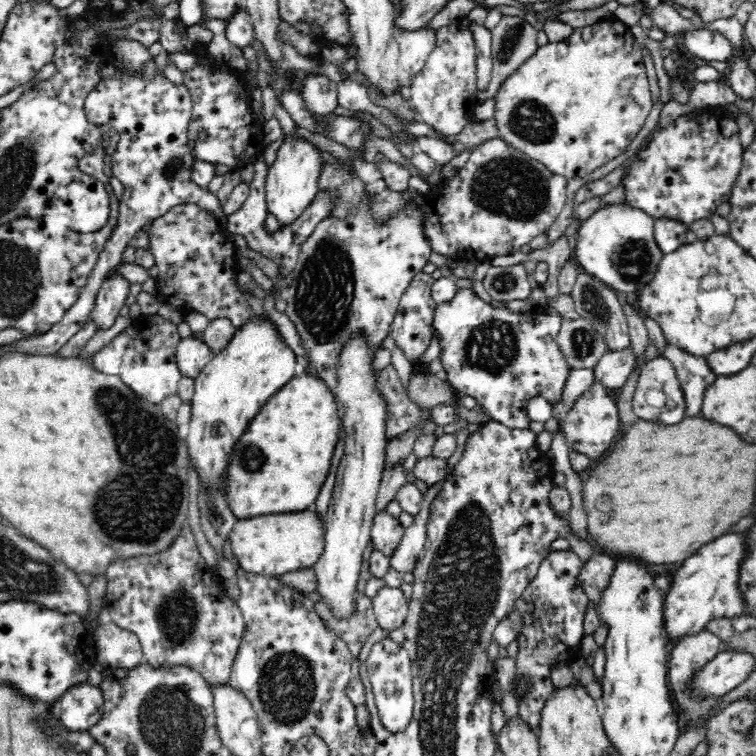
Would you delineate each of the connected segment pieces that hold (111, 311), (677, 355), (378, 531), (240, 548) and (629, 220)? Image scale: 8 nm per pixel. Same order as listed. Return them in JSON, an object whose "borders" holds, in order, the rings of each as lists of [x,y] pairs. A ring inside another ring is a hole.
{"borders":[[[[112,276],[102,283],[89,318],[98,331],[114,326],[116,318],[120,317],[120,309],[125,306],[130,284],[119,276]]],[[[672,342],[664,344],[662,354],[673,364],[684,397],[686,417],[701,416],[702,399],[717,375],[703,356],[696,356]]],[[[380,509],[380,512],[375,514],[371,540],[376,549],[382,551],[388,558],[404,533],[405,529],[400,520],[394,518],[390,512],[386,512],[386,509]]],[[[302,510],[237,519],[229,539],[235,559],[245,571],[284,576],[315,566],[324,552],[325,534],[322,514],[318,510]]],[[[623,199],[604,204],[580,222],[575,238],[577,264],[609,287],[638,293],[656,276],[665,255],[654,238],[655,219]]]]}

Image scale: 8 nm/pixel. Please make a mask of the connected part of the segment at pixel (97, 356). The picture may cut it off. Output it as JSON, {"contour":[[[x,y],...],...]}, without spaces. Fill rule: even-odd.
{"contour":[[[156,313],[142,314],[132,318],[130,326],[94,354],[94,368],[103,374],[118,376],[126,387],[144,400],[159,405],[167,396],[177,392],[182,378],[175,361],[176,348],[181,340],[177,326]]]}

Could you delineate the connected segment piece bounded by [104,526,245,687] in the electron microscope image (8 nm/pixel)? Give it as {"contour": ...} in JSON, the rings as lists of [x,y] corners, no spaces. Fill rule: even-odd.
{"contour":[[[185,526],[181,534],[178,535],[178,538],[172,543],[172,546],[162,552],[158,552],[158,554],[142,555],[114,562],[114,564],[106,570],[105,579],[107,583],[106,596],[104,596],[105,613],[111,616],[111,620],[114,621],[114,623],[118,623],[122,628],[130,629],[130,631],[138,635],[140,644],[142,645],[144,662],[148,663],[152,668],[186,666],[198,672],[199,675],[202,675],[212,687],[220,686],[220,684],[228,684],[231,664],[233,658],[236,656],[245,629],[245,620],[243,619],[242,611],[238,608],[236,601],[232,600],[226,592],[223,578],[217,574],[216,568],[212,565],[208,565],[205,558],[200,555],[194,533],[190,528]]]}

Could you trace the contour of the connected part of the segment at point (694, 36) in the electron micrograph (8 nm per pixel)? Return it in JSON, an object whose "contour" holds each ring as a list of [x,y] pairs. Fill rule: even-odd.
{"contour":[[[710,29],[683,31],[682,45],[702,60],[727,62],[734,55],[732,42],[721,33]]]}

